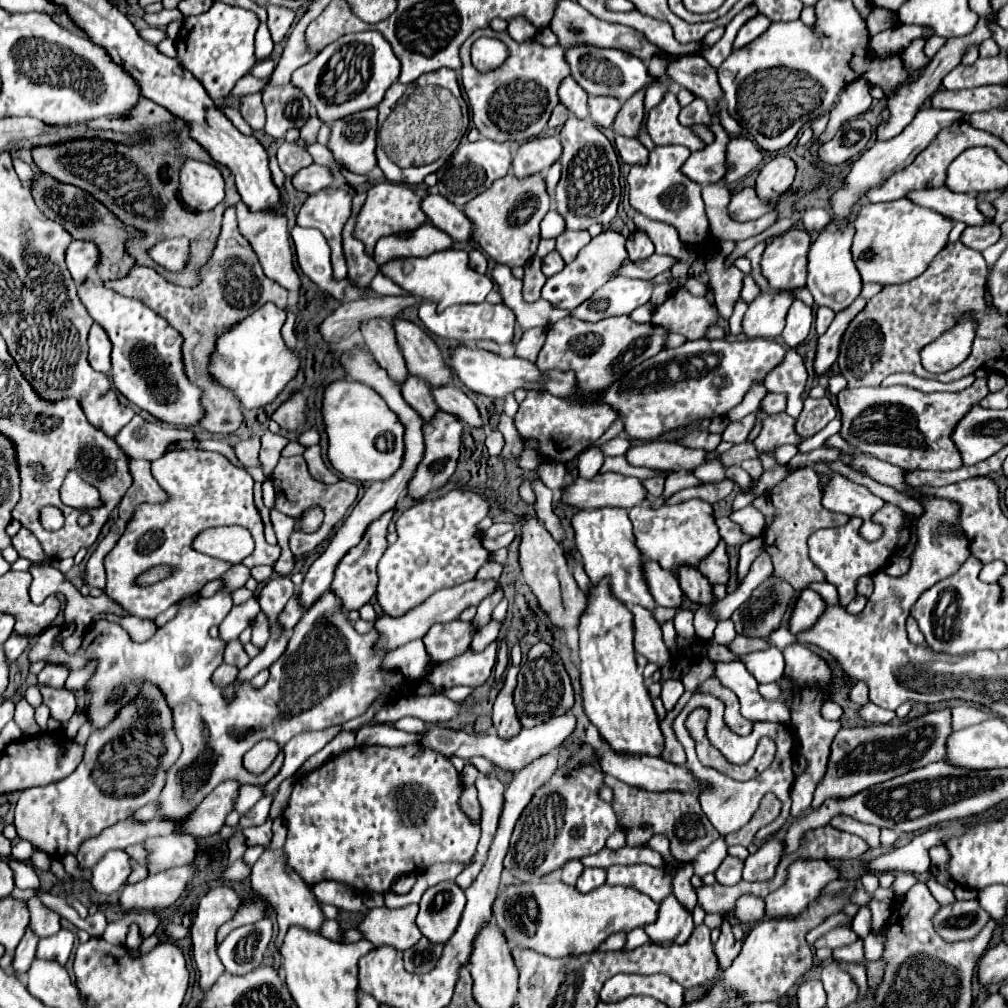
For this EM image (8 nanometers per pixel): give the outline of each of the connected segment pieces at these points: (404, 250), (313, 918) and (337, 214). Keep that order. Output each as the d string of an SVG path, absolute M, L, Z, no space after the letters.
M426 221L408 235L380 237L374 247L374 259L380 265L396 257L428 257L430 253L448 247L452 247L452 239L430 221Z
M264 851L262 857L252 867L250 881L252 881L252 889L258 893L264 893L266 899L272 903L272 907L278 913L280 931L278 931L278 939L276 939L276 949L280 947L280 933L284 933L290 925L300 925L308 931L320 931L320 927L326 919L320 909L320 903L314 897L312 889L294 871L288 871L282 851Z
M328 187L320 193L310 195L298 213L300 227L314 227L326 237L332 249L334 281L342 281L346 277L346 263L344 263L344 253L342 253L342 243L340 243L340 231L346 219L350 217L350 205L352 205L352 197L346 191Z

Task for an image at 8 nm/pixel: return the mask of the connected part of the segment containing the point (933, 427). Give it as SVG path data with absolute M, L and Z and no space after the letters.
M976 379L972 387L960 393L920 393L912 387L858 387L838 393L842 415L842 439L850 441L862 453L888 461L904 471L960 469L962 455L952 441L956 423L988 395L986 379Z

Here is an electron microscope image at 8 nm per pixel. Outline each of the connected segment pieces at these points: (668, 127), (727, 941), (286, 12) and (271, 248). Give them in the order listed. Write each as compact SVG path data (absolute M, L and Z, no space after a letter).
M668 93L664 101L648 113L646 131L650 133L652 141L656 145L684 145L690 151L704 149L706 143L698 139L698 135L692 129L678 125L680 123L678 113L680 113L680 105L676 95Z
M724 919L720 939L714 943L714 953L716 953L716 959L718 959L720 971L726 971L732 965L732 961L740 953L740 947L742 947L742 941L734 941L732 927L730 927L728 919Z
M266 7L268 9L268 29L272 33L272 39L274 43L280 43L290 27L292 27L292 21L294 21L294 11L292 9L286 9L286 7Z
M236 203L236 215L238 215L240 231L250 241L252 249L256 251L266 277L274 279L284 289L298 291L300 279L298 279L298 273L294 271L294 265L292 265L292 251L290 251L290 235L288 235L288 227L286 227L286 215L278 213L278 211L270 211L270 209L250 211L250 207L244 205L244 203Z

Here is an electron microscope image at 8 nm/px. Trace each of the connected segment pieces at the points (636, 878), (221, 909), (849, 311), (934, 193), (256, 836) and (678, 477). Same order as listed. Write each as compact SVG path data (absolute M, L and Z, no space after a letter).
M612 865L608 869L608 885L628 885L634 887L656 903L664 901L672 893L672 875L666 869L654 869L648 865Z
M228 885L214 887L200 899L200 905L196 911L196 925L192 925L190 937L192 937L194 959L196 959L196 965L200 969L200 987L204 991L208 991L218 981L218 977L224 973L224 965L216 953L216 929L236 913L240 903L242 903L242 897L238 897L238 893Z
M858 297L850 307L836 313L828 331L822 337L818 337L818 347L816 347L816 357L814 357L814 373L818 377L826 375L830 371L832 363L838 357L838 345L840 345L840 339L842 339L848 323L852 321L852 317L856 317L858 311L864 309L864 303L866 303L866 299Z
M940 187L940 189L928 189L928 191L912 191L908 193L908 197L920 207L934 209L938 213L944 213L946 217L964 221L966 225L982 227L982 225L994 223L978 209L976 195L952 193L948 187Z
M268 817L265 823L260 826L242 829L248 839L248 845L264 845L266 847L273 836L272 824L272 817Z
M676 471L676 473L670 473L670 475L666 477L666 489L664 489L662 497L654 499L654 501L650 503L650 507L660 507L662 501L664 501L668 495L672 495L672 493L676 493L676 491L680 491L680 489L700 487L700 485L706 485L706 483L700 481L700 479L696 479L692 471Z

